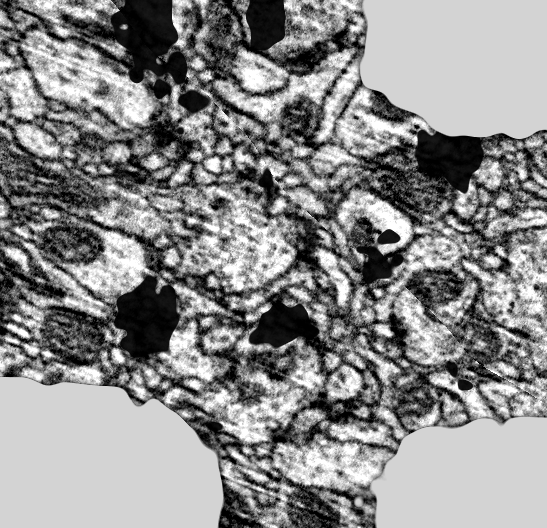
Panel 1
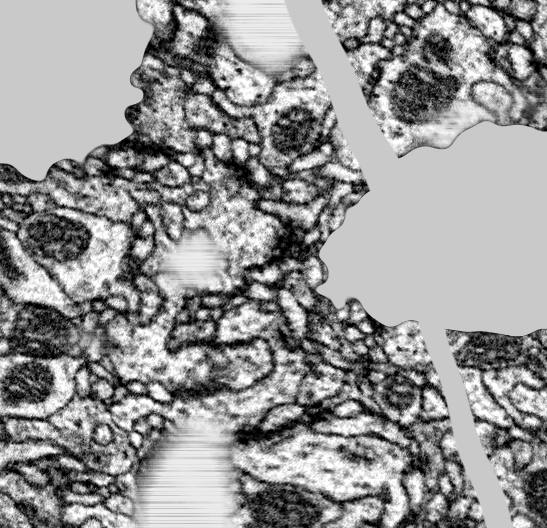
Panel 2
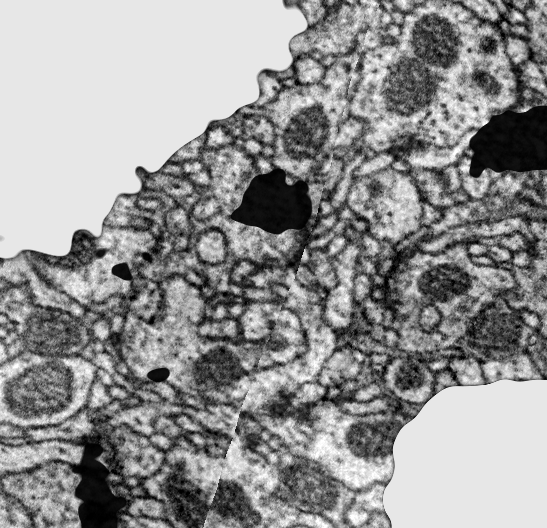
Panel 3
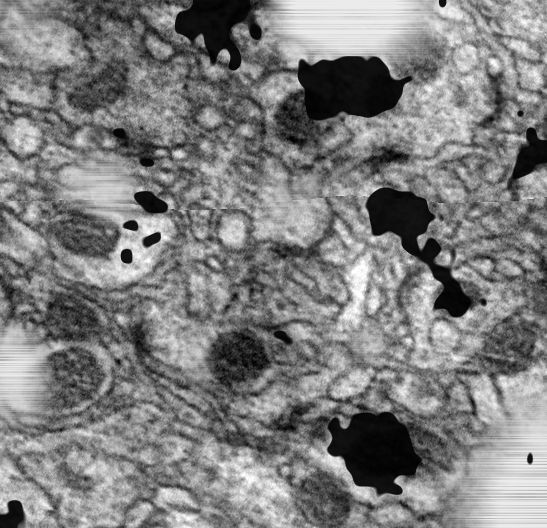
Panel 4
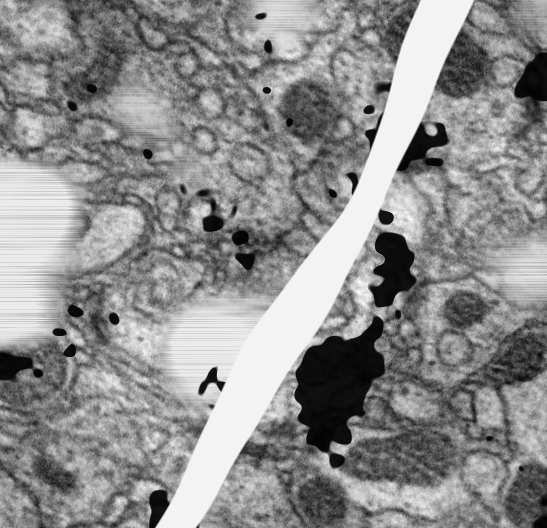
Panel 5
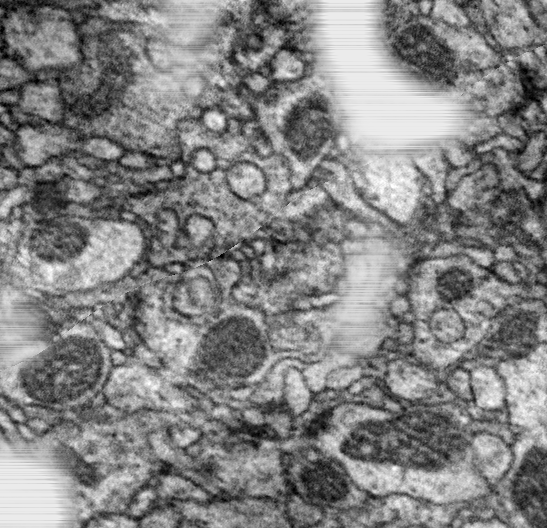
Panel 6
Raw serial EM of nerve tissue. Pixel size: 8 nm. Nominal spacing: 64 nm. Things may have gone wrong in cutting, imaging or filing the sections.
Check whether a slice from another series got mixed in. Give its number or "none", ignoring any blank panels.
none

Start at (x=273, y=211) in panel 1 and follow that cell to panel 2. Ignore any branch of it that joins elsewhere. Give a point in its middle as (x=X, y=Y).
(x=294, y=216)

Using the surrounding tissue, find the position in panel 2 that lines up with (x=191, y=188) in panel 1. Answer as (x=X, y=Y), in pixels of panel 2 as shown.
(x=171, y=185)

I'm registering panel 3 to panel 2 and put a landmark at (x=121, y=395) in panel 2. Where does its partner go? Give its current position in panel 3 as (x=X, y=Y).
(x=142, y=398)

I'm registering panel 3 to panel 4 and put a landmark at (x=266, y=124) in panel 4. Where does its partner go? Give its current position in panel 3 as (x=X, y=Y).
(x=278, y=138)

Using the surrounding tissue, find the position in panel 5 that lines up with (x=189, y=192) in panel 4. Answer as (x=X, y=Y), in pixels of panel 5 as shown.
(x=191, y=185)

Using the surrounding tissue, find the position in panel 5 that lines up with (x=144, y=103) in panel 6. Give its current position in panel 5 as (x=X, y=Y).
(x=139, y=81)

